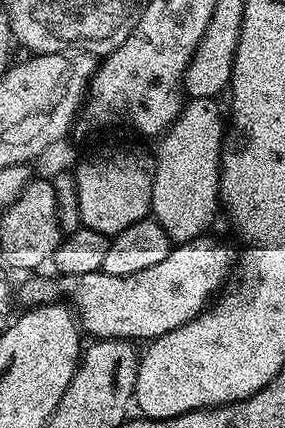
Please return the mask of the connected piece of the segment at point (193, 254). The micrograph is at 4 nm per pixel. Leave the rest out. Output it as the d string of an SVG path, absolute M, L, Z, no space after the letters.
M211 237L194 238L172 245L171 254L165 256L161 264L153 264L145 268L145 272L133 272L133 276L113 276L98 270L80 278L59 276L56 282L51 278L35 278L24 284L23 298L27 304L66 300L73 307L82 329L86 333L88 330L95 340L154 340L189 324L189 320L208 309L212 299L224 289L223 281L231 265L234 262L236 265L237 250Z

